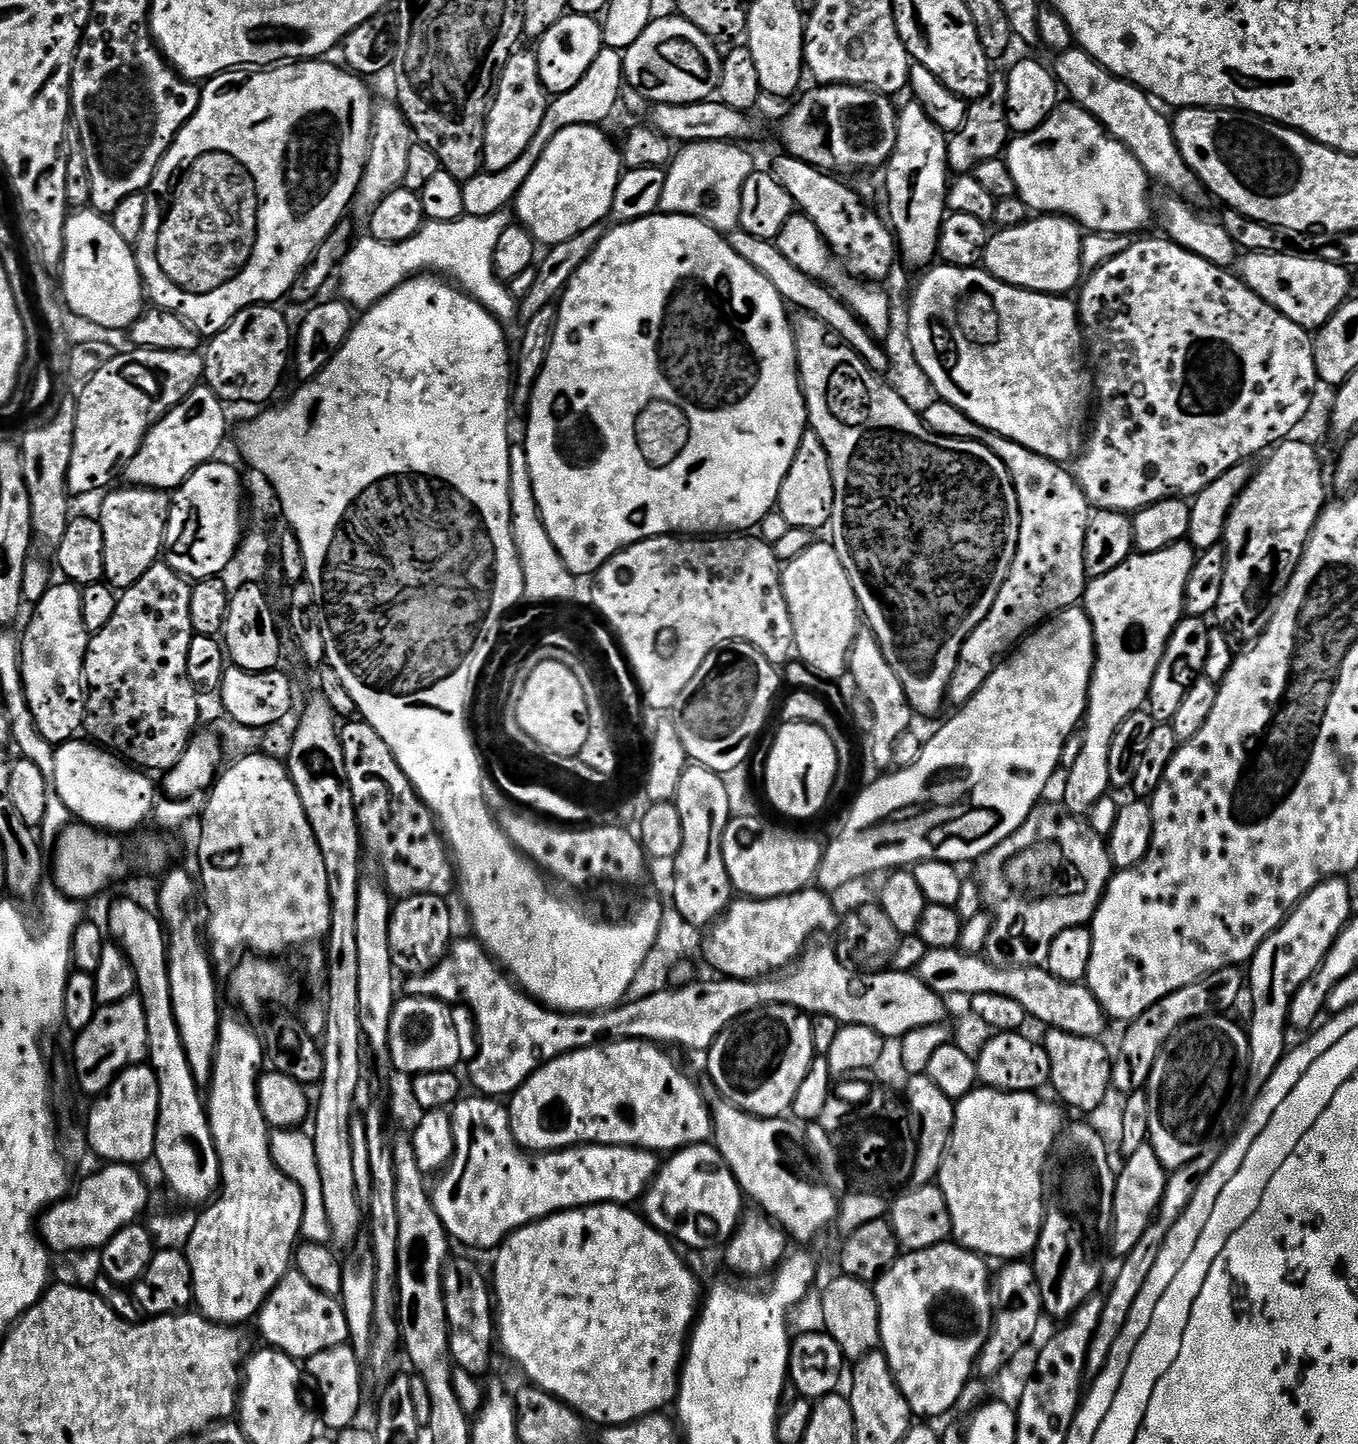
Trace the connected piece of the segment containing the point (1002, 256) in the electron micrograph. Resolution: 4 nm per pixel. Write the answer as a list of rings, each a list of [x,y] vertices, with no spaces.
[[[1040,214],[1029,218],[1022,226],[993,231],[988,237],[983,267],[994,278],[1015,288],[1058,296],[1071,293],[1071,288],[1075,289],[1081,283],[1081,258],[1080,225],[1069,220],[1067,216]]]

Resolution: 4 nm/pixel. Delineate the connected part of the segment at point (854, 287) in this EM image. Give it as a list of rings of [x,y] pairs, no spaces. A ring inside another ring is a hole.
[[[794,214],[788,218],[786,226],[782,226],[774,243],[778,246],[778,250],[782,250],[782,255],[788,261],[794,262],[794,266],[798,266],[798,270],[802,270],[802,274],[810,274],[815,280],[821,281],[831,288],[843,300],[845,306],[865,324],[873,336],[884,338],[888,332],[888,327],[892,324],[891,298],[880,289],[883,287],[879,283],[848,275],[842,269],[840,261],[832,255],[832,250],[822,238],[818,226],[814,226],[814,222],[810,222],[808,216]]]

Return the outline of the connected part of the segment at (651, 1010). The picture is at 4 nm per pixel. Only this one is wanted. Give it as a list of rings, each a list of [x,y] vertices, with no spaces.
[[[475,938],[459,940],[457,939],[449,947],[447,956],[437,968],[431,968],[422,976],[405,979],[402,988],[407,995],[424,996],[428,1000],[441,1000],[444,1004],[463,1006],[472,1013],[472,1019],[476,1022],[478,1051],[467,1068],[472,1075],[472,1084],[476,1087],[473,1089],[489,1098],[511,1097],[512,1093],[517,1092],[542,1065],[568,1052],[591,1048],[601,1042],[647,1040],[660,1046],[677,1044],[680,1048],[693,1048],[694,1051],[703,1053],[711,1048],[718,1034],[722,1034],[722,1030],[729,1028],[735,1020],[740,1020],[759,1008],[769,1008],[775,1004],[789,1004],[800,1012],[829,1016],[842,1026],[846,1024],[866,1026],[885,1038],[903,1037],[922,1027],[943,1025],[946,1020],[944,1019],[945,997],[937,994],[930,986],[926,986],[926,982],[922,982],[919,975],[891,970],[885,970],[885,972],[857,970],[838,958],[833,941],[828,938],[820,938],[809,943],[791,967],[779,974],[769,975],[767,978],[759,980],[715,978],[716,980],[704,980],[701,984],[693,982],[668,986],[650,994],[649,997],[641,1000],[629,999],[614,1008],[606,1009],[605,1012],[566,1013],[554,1012],[551,1008],[544,1007],[543,1004],[533,1000],[527,992],[517,987],[505,975],[500,965],[488,955],[488,951],[480,945],[479,940]]]

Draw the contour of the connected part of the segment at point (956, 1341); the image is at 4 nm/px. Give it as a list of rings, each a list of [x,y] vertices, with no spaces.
[[[945,1242],[930,1246],[926,1250],[905,1251],[900,1259],[895,1260],[880,1276],[879,1280],[875,1281],[874,1291],[878,1302],[878,1314],[880,1315],[880,1348],[885,1358],[890,1362],[890,1370],[910,1406],[913,1417],[932,1418],[928,1416],[946,1415],[959,1402],[960,1395],[963,1394],[964,1387],[968,1384],[968,1379],[974,1376],[975,1362],[990,1338],[994,1323],[994,1280],[990,1272],[988,1276],[988,1264],[989,1261],[985,1257],[979,1256],[978,1253],[961,1248],[955,1242]]]

